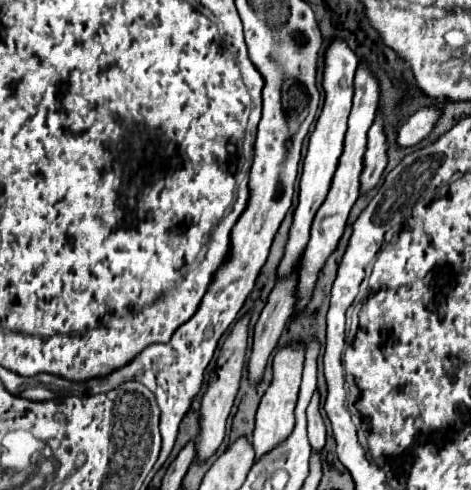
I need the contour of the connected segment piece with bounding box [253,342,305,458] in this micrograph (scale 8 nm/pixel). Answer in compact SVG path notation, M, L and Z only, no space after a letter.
M293 342L293 344L279 348L273 358L271 386L263 394L257 416L255 416L257 424L255 424L255 432L253 432L253 446L255 446L257 458L263 456L265 452L269 452L271 448L275 448L279 442L285 440L285 436L289 436L293 432L293 426L295 426L293 408L297 402L297 392L299 392L299 384L301 384L301 370L303 370L303 356L305 356L303 348L305 348L303 342Z

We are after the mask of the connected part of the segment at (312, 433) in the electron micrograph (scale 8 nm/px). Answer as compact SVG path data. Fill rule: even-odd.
M315 390L309 408L307 408L307 432L313 450L321 450L325 446L325 422L319 412L319 390Z

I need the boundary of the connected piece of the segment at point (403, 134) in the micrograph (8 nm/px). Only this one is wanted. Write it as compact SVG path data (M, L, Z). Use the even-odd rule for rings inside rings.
M425 106L421 110L417 110L399 130L399 136L397 136L397 142L399 146L403 148L409 148L409 146L415 146L419 144L437 124L441 116L441 108L439 106Z

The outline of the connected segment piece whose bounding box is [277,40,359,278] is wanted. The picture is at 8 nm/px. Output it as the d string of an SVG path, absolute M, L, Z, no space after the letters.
M333 40L333 44L327 46L325 62L323 62L323 82L321 82L323 92L325 92L325 102L323 102L323 110L317 118L315 130L311 134L311 140L309 140L309 150L307 150L305 162L303 162L303 174L301 174L301 182L299 182L299 186L301 186L299 204L297 204L295 214L293 214L293 226L289 232L285 256L283 256L279 270L277 270L277 278L289 274L293 270L297 258L305 252L305 246L309 242L309 228L311 228L313 216L329 192L331 178L335 174L339 156L343 152L343 138L347 132L347 118L349 118L351 98L353 98L353 76L355 76L357 64L359 64L357 54L343 40Z

